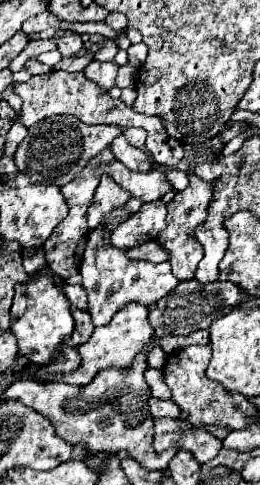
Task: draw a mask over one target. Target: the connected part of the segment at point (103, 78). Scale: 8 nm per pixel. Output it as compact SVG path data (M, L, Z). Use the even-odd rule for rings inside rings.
M92 60L86 68L84 68L84 74L88 80L96 82L98 86L102 86L104 90L110 90L114 86L114 78L118 74L118 64L116 62L98 62L98 60Z

